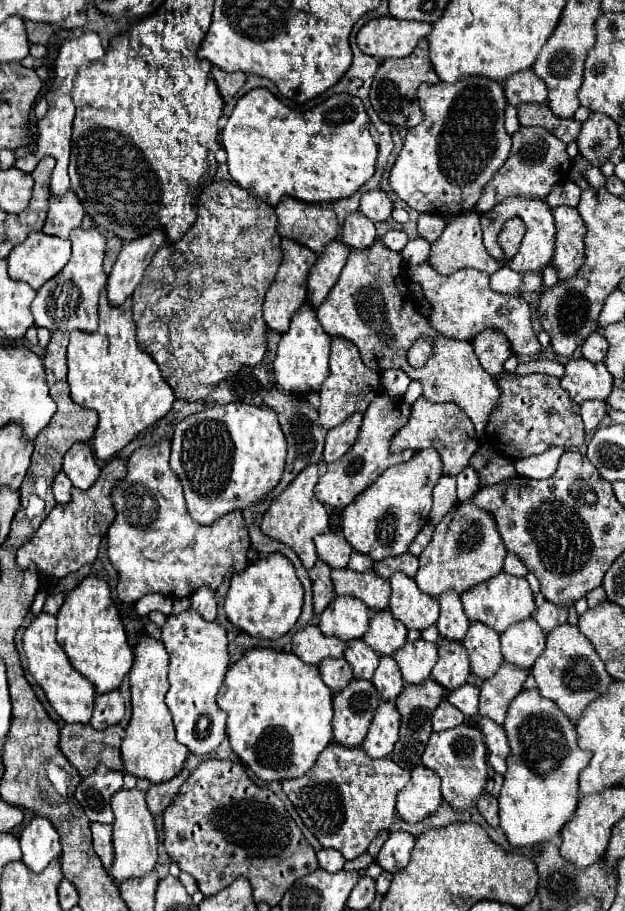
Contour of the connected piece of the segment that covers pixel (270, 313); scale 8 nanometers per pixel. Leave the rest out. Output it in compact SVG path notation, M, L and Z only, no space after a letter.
M281 239L281 251L283 251L283 259L281 259L279 271L277 271L277 275L265 295L265 303L263 303L263 319L265 319L267 327L277 333L287 331L291 315L295 313L295 309L299 309L307 301L307 271L317 259L317 255L311 249L307 249L305 245L291 241L291 239Z

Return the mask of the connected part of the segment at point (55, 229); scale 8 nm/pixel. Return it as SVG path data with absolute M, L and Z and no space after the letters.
M67 191L61 197L51 197L49 199L49 211L47 211L47 221L43 225L45 235L55 235L61 239L69 239L69 233L81 225L85 211L81 201L73 191Z

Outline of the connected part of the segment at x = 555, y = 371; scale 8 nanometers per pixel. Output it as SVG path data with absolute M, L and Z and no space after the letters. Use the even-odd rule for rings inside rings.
M537 359L537 361L529 361L529 363L521 363L517 367L517 375L525 375L525 373L543 373L543 375L551 375L551 377L563 377L563 365L557 361L549 361L549 359Z

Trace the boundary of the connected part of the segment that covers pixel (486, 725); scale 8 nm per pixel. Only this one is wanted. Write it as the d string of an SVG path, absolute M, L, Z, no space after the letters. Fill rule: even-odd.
M485 717L479 719L477 727L481 729L481 733L485 737L489 765L495 769L495 773L503 775L507 769L505 757L509 755L509 743L507 743L507 735L505 735L503 727L499 723L495 723L493 719L485 719Z

